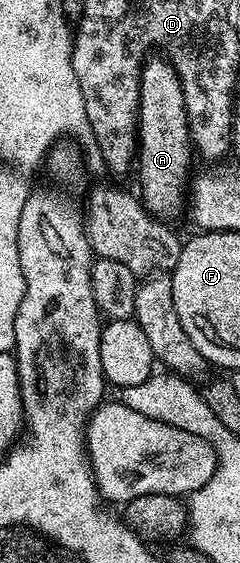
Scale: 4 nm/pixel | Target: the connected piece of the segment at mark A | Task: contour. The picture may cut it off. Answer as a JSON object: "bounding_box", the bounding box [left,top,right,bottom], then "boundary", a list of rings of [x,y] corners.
{"bounding_box":[136,55,192,222],"boundary":[[[151,55],[142,63],[138,87],[136,172],[138,168],[138,184],[142,187],[140,199],[146,211],[163,222],[173,221],[173,216],[181,212],[183,215],[188,200],[188,177],[191,175],[190,152],[192,156],[190,125],[186,122],[180,78],[165,56]]]}

